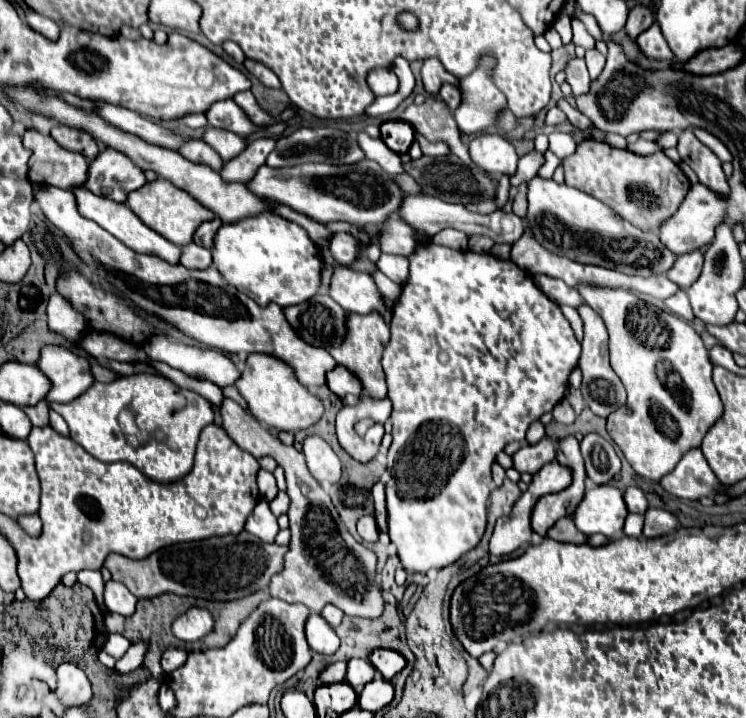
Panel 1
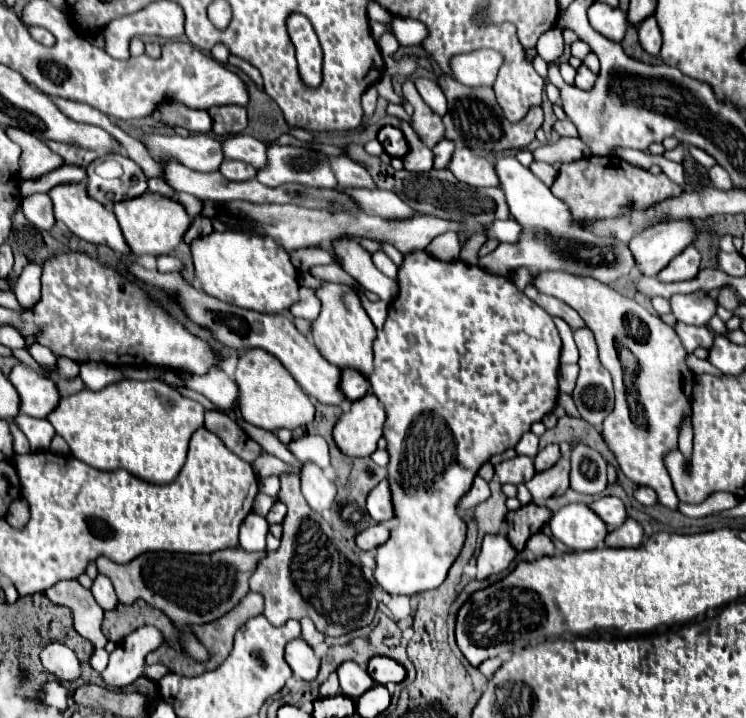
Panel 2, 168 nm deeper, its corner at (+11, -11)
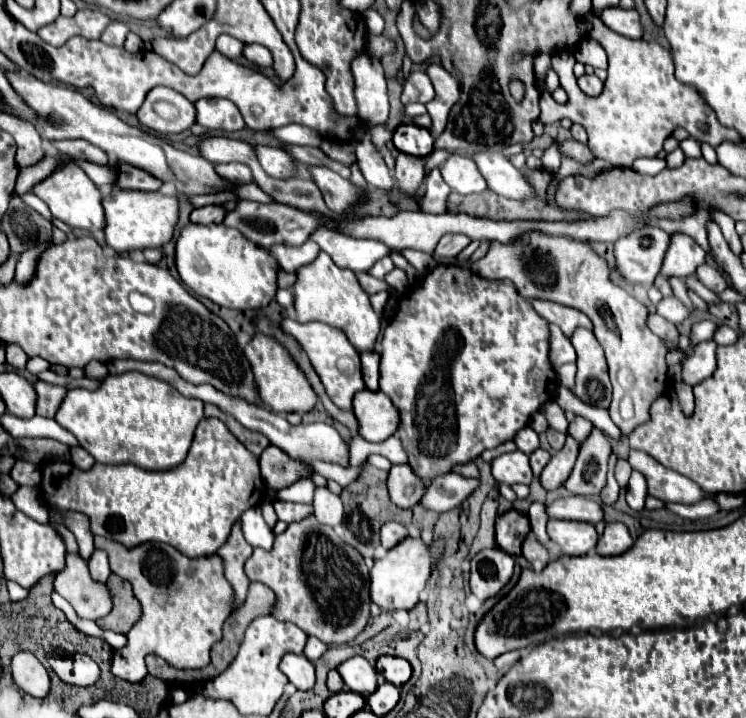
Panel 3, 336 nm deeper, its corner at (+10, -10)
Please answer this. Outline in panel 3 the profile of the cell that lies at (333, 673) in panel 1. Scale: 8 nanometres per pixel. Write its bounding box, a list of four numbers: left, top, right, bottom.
[327,669,345,695]

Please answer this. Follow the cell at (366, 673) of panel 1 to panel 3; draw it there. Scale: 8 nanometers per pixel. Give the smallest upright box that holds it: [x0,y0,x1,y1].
[337,657,379,697]

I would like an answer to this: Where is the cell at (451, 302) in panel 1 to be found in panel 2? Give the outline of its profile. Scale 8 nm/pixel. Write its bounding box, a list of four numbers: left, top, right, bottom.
[370,250,562,594]

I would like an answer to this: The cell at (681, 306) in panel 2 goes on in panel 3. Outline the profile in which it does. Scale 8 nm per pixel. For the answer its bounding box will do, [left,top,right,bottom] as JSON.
[657,297,689,323]

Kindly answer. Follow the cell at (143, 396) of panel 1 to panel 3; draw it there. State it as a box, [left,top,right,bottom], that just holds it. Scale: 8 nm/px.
[55,371,203,471]

